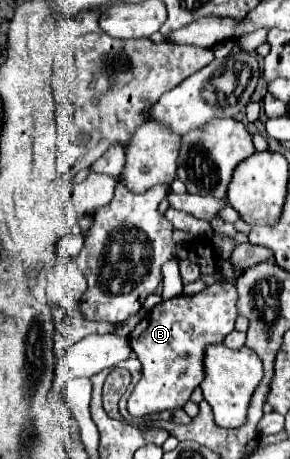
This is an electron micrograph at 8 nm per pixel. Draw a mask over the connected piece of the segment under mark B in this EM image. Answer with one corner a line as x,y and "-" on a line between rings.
218,281
212,287
206,287
204,291
196,293
196,295
180,295
170,301
162,301
146,315
146,319
142,319
136,325
136,329
130,333
130,345
132,345
132,351
136,353
138,361
142,363
142,377
128,399
128,411
134,417
144,417
148,413
156,413
156,411
160,413
166,409
184,407
184,403
190,399
192,389
198,387
200,379
204,377
202,375
204,347
208,347
208,343
222,343
224,337
234,329
236,301
238,301
236,285

